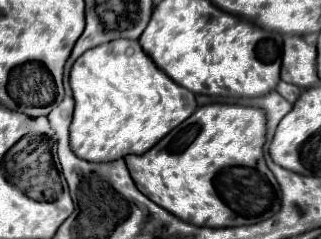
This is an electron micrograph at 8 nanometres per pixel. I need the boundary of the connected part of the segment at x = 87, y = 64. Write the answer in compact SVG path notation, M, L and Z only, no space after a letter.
M112 40L110 44L84 52L72 66L70 88L76 100L74 118L70 124L70 148L78 158L88 162L110 162L128 154L144 154L196 110L194 94L180 88L176 82L170 82L170 78L150 60L150 56L142 52L136 40Z

